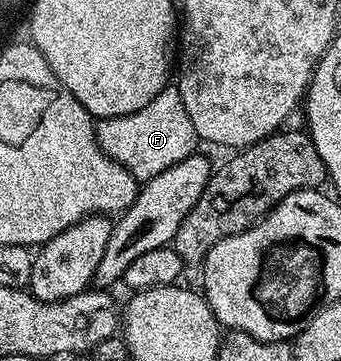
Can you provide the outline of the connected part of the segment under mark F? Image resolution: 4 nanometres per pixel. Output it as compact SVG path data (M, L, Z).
M173 83L159 91L147 107L139 107L139 111L131 115L102 117L96 127L97 141L103 152L131 171L141 183L150 181L159 171L167 171L167 167L175 167L179 159L187 159L199 145L195 127L191 127L191 115L187 115L187 107L183 107L183 99L179 99L179 91Z

